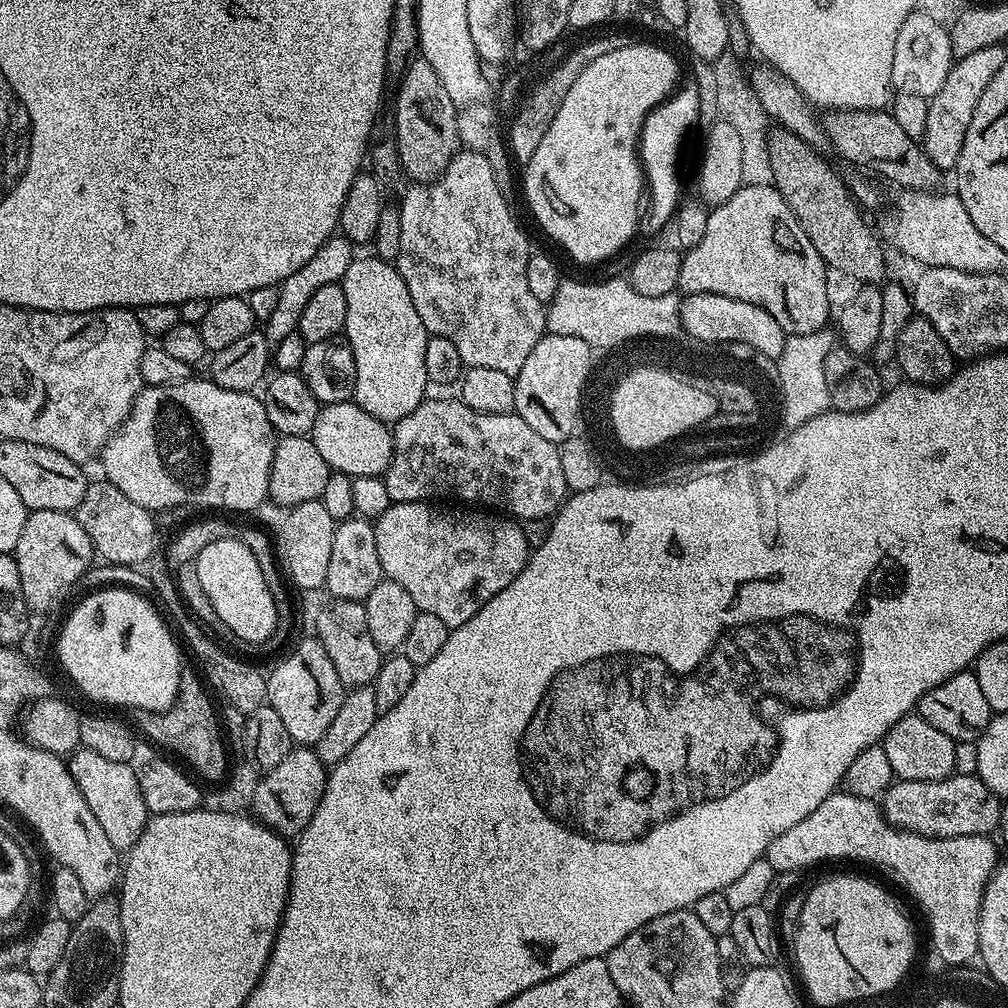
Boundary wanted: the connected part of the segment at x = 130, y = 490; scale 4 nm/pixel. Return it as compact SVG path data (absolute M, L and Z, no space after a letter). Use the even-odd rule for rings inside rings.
M193 378L178 386L145 386L122 426L104 444L99 463L104 463L103 479L110 481L130 502L160 514L163 508L197 504L200 508L229 508L232 512L252 512L269 499L270 470L278 434L266 418L264 401L252 392L222 390L211 378Z

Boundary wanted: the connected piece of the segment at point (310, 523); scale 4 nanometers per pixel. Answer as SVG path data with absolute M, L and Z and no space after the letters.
M320 499L302 502L283 513L284 521L274 535L274 551L277 565L293 589L305 588L312 592L324 588L326 570L330 566L330 549L334 546L337 521L330 518Z

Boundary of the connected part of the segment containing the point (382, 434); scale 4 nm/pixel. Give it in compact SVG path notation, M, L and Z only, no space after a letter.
M352 400L323 405L318 418L314 418L310 439L318 446L318 454L326 458L332 472L353 478L383 477L392 461L392 428L385 421L374 418L374 414L366 414L366 410Z

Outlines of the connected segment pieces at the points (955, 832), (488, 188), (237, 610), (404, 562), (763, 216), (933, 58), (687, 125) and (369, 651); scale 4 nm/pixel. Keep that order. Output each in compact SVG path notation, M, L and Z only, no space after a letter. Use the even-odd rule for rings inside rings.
M953 774L944 780L930 782L897 779L882 797L882 811L891 827L930 838L988 836L995 833L1000 823L1001 807L1001 797L995 796L977 775Z
M479 150L464 151L457 151L456 157L448 163L446 170L437 180L432 180L428 184L413 183L412 189L398 201L402 218L402 250L398 250L398 258L394 263L396 269L402 274L402 282L406 282L406 290L410 290L410 298L414 301L414 310L418 310L418 318L422 318L422 326L426 326L426 330L433 336L450 338L450 342L454 342L458 350L461 365L470 368L487 366L493 370L502 370L502 374L510 374L514 378L522 370L530 350L534 350L534 346L538 346L538 342L546 334L548 326L546 306L538 302L538 298L534 298L530 286L526 283L526 262L530 255L528 240L524 237L519 222L512 217L512 212L508 209L509 201L498 190L498 182L494 178L494 170L490 162Z
M237 540L210 542L210 546L198 554L196 573L214 613L228 632L232 631L248 644L264 644L272 635L277 635L276 599L272 597L262 566L258 566L258 558L254 558L250 546Z
M419 500L418 502L402 502L401 504L391 504L389 508L386 510L386 514L382 514L376 521L374 522L376 525L376 545L378 546L378 562L382 562L382 570L384 571L385 577L389 580L393 580L394 582L398 582L398 586L402 586L402 590L406 590L406 594L410 594L410 598L414 598L414 602L416 603L417 609L419 611L425 612L426 614L434 614L438 618L442 618L442 622L446 622L446 626L451 630L457 628L458 626L462 626L462 622L470 622L470 618L474 618L474 614L478 614L478 610L482 610L482 606L486 606L486 602L490 602L490 598L494 598L494 594L498 594L498 590L506 590L506 586L510 586L510 582L514 582L514 578L518 578L518 574L522 569L526 566L526 562L528 561L528 557L530 555L530 549L528 543L526 542L526 534L524 533L523 527L515 519L505 518L500 514L489 514L487 511L484 512L451 512L448 508L440 508L444 506L437 506L432 502L425 502L423 500Z
M744 185L730 198L730 202L715 205L708 213L706 234L698 246L687 249L682 256L682 270L678 274L681 293L722 294L738 302L754 302L766 314L778 321L788 336L821 331L828 320L829 269L807 237L806 230L786 204L786 200L773 186Z
M918 10L912 12L906 21L902 22L897 41L894 42L893 65L890 72L893 91L931 99L942 88L953 63L952 43L947 27Z
M693 80L686 81L683 87L681 85L668 99L658 105L654 111L647 116L646 122L643 124L641 132L641 140L638 145L638 151L641 157L641 167L644 170L646 179L646 188L648 191L648 199L652 206L650 214L646 216L646 224L652 230L660 229L667 221L668 223L673 219L675 210L680 202L678 192L680 190L680 176L678 174L678 166L680 164L680 154L682 152L682 144L688 130L696 123L699 123L701 102L699 101L697 84Z
M358 600L327 601L328 605L316 616L315 639L326 650L330 662L334 662L334 670L338 670L338 678L349 689L363 688L371 685L380 669L382 650L370 638L370 625L366 623L366 610Z

